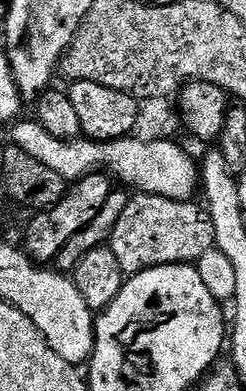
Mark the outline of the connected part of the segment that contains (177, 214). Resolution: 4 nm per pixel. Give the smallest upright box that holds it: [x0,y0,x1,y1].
[109,193,215,275]

